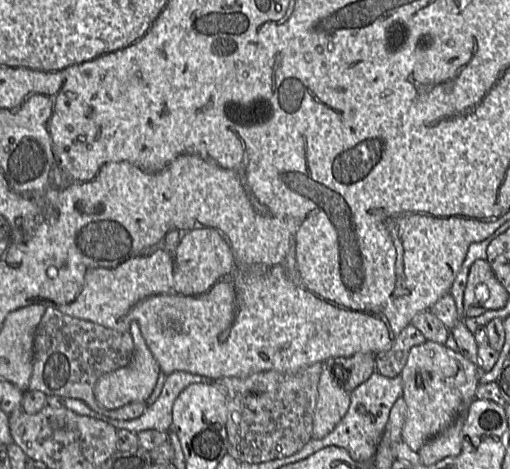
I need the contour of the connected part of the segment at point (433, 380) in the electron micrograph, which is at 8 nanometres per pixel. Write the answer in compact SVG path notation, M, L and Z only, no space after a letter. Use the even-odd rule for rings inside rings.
M427 340L411 348L400 377L403 385L402 397L407 406L402 440L414 452L418 452L429 439L445 431L460 415L467 412L467 408L475 398L480 372L475 364L445 344Z

